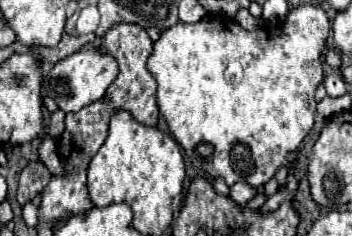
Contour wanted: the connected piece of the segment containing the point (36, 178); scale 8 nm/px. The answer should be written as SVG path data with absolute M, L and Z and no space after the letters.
M30 162L28 166L24 166L24 170L20 172L20 180L18 180L20 206L30 202L34 198L34 194L38 194L50 182L50 178L52 178L52 174L42 162Z

